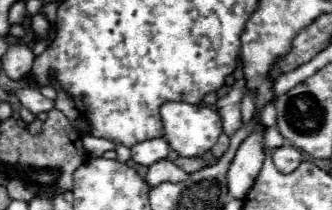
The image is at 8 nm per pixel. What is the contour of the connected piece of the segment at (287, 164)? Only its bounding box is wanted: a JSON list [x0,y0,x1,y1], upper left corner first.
[272,145,304,173]

